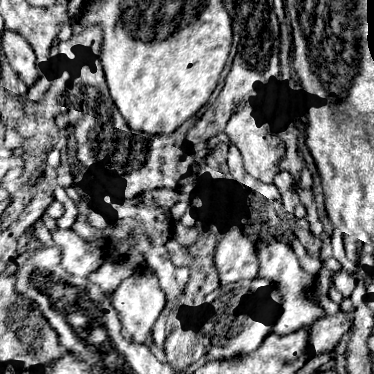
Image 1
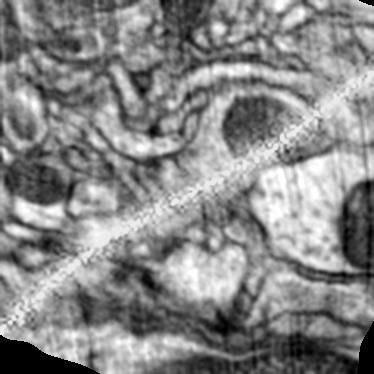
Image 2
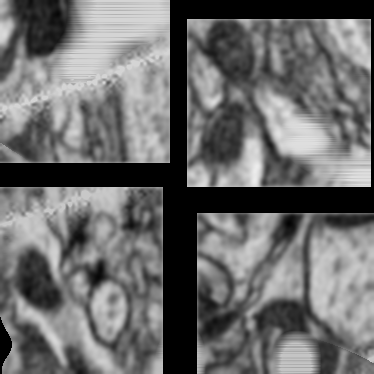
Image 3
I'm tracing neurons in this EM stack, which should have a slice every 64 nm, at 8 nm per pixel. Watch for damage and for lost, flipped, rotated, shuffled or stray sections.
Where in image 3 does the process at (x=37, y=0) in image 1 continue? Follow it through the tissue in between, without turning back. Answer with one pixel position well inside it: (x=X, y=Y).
(x=219, y=217)

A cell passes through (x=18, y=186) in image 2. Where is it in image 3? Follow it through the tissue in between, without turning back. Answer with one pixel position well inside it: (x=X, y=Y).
(x=230, y=139)

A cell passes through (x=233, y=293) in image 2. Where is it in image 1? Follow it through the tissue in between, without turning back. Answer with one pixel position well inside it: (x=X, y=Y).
(x=247, y=129)

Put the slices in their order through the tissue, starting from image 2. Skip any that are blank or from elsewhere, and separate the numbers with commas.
2, 1, 3

